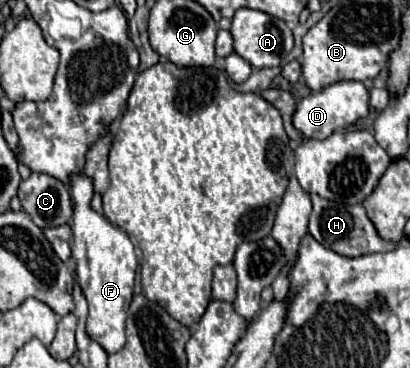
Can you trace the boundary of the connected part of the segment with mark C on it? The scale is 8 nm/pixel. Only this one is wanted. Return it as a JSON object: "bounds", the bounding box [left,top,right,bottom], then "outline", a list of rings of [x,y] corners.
{"bounds":[19,173,71,229],"outline":[[[31,173],[29,179],[21,181],[19,199],[23,211],[41,229],[57,227],[71,219],[71,195],[61,181],[49,175]]]}

